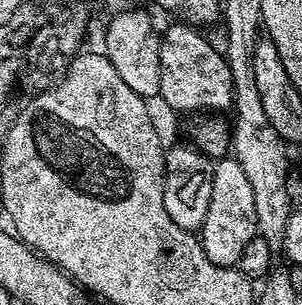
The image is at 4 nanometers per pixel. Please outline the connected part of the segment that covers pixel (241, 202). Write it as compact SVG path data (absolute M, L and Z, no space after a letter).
M225 156L214 165L211 184L211 205L207 208L207 220L203 220L199 231L201 247L207 252L211 264L236 267L244 246L258 237L254 193L246 173L232 156Z

